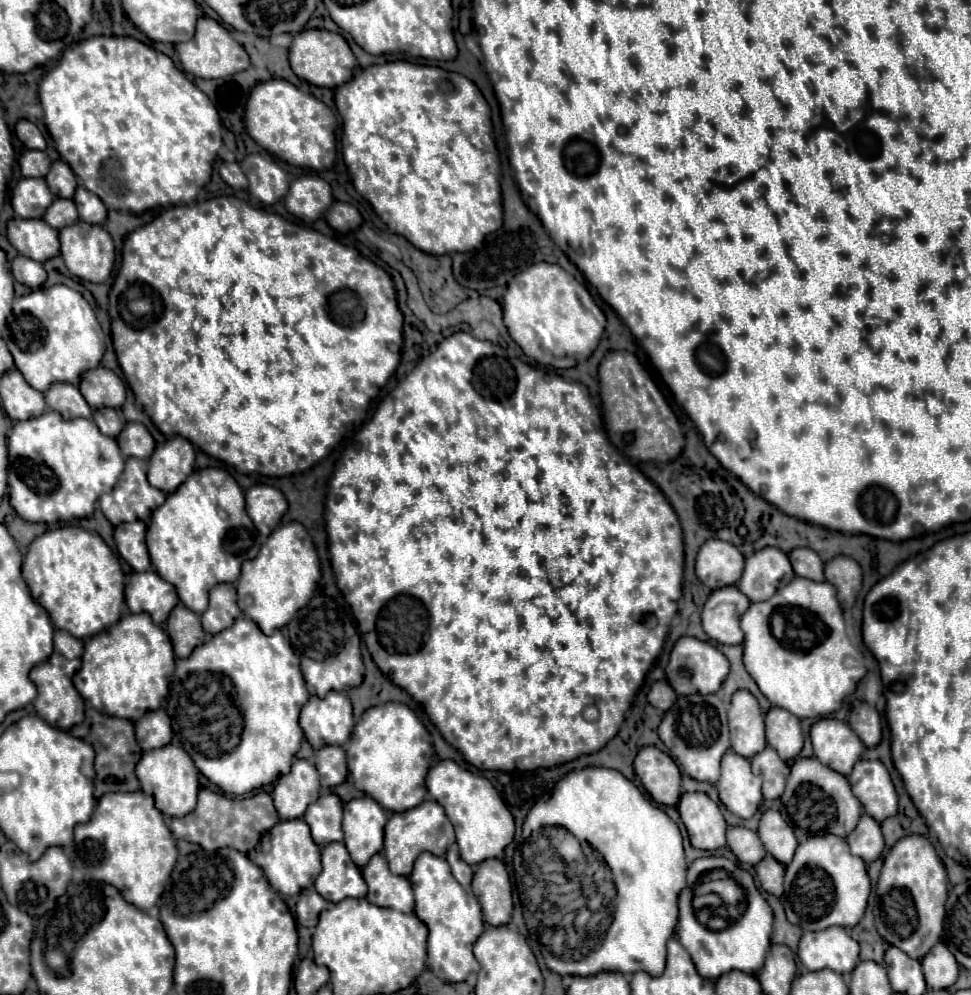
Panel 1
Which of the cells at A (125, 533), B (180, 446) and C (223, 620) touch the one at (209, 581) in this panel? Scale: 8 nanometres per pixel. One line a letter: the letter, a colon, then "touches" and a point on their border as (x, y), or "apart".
A: touches (146, 546)
B: touches (181, 482)
C: touches (210, 593)

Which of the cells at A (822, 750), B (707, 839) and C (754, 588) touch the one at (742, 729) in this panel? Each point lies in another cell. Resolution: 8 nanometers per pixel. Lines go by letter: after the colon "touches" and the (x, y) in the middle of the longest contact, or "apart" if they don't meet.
A: apart
B: apart
C: apart

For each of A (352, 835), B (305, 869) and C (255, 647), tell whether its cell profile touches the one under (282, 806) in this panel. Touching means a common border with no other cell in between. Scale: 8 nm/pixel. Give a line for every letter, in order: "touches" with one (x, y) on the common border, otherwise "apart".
A: apart
B: touches (291, 819)
C: touches (284, 771)

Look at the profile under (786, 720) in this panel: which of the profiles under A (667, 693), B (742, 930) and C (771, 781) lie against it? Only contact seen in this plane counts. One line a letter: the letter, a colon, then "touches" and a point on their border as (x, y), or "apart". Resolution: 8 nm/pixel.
A: apart
B: apart
C: touches (778, 754)

